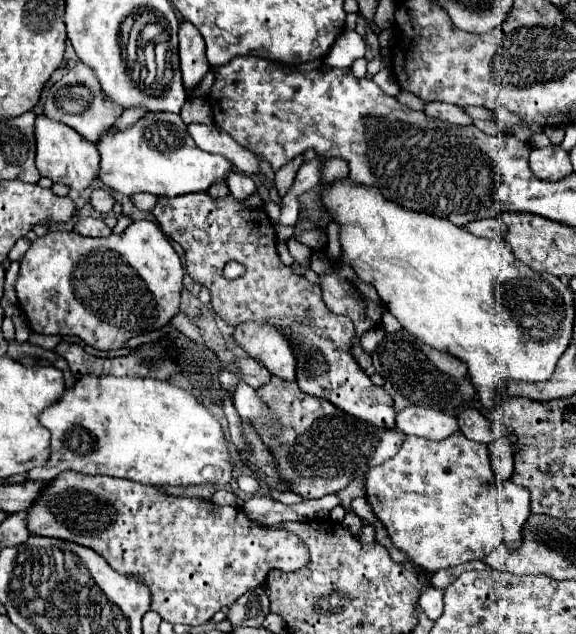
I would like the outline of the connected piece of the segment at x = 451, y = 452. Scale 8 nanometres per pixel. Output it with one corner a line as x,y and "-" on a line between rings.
460,432
440,442
406,436
396,456
366,472
366,500
370,502
376,518
386,526
392,542
404,550
416,566
428,572
458,566
468,560
484,560
488,552
502,544
502,526
492,498
498,488
500,484
492,472
488,446
472,442

